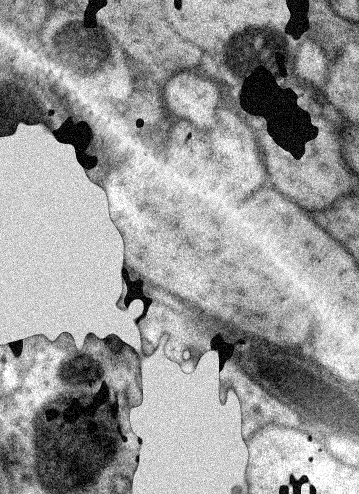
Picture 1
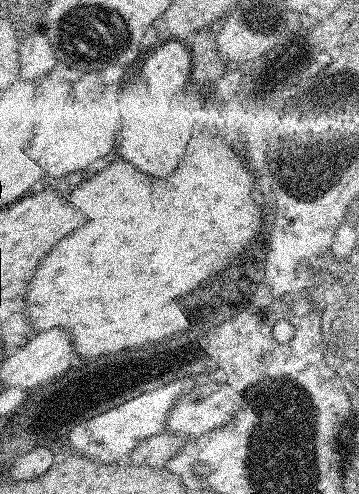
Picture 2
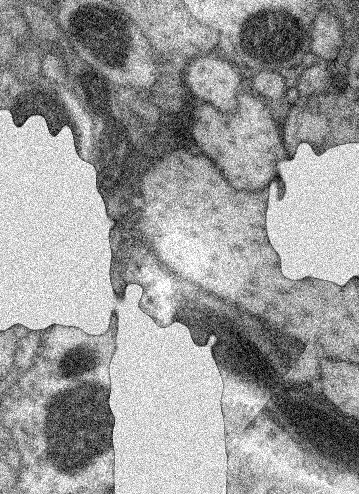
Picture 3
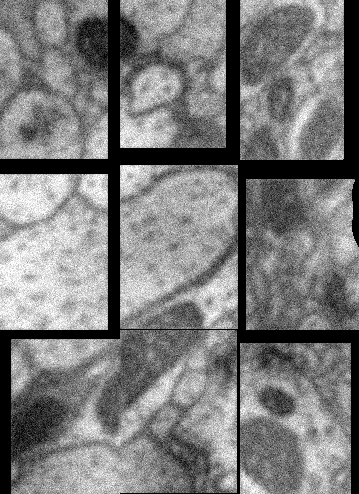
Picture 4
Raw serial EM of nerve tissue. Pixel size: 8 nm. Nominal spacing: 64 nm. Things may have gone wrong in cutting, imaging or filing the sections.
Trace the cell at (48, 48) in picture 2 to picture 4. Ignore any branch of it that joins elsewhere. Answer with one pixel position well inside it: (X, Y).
(51, 20)

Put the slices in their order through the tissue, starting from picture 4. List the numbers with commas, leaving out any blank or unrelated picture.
4, 3, 1, 2

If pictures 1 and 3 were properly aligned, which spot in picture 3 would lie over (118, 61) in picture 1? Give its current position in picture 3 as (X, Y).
(136, 43)

